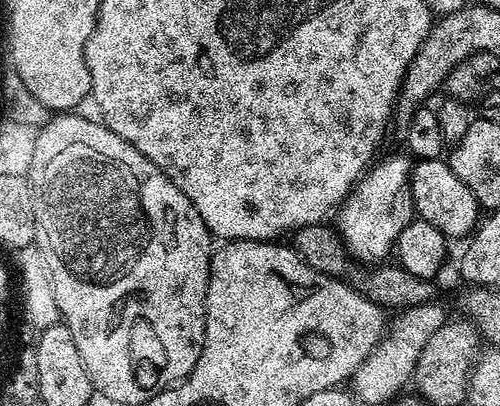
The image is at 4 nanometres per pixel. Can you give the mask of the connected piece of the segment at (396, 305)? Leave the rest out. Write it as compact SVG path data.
M318 224L299 228L291 235L291 245L294 252L311 268L323 272L329 278L341 279L346 286L359 292L386 312L400 312L406 307L438 301L439 294L437 294L436 286L438 283L436 281L411 276L411 272L407 272L402 266L396 264L390 264L390 266L385 266L389 264L377 264L372 269L358 264L349 257L332 225Z

